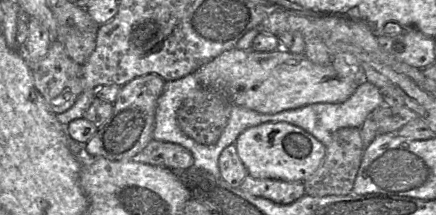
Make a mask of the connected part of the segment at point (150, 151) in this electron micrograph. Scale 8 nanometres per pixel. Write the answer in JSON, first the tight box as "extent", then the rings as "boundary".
{"extent":[133,139,194,170],"boundary":[[[154,139],[133,159],[170,170],[187,169],[194,161],[191,152],[183,146]]]}

